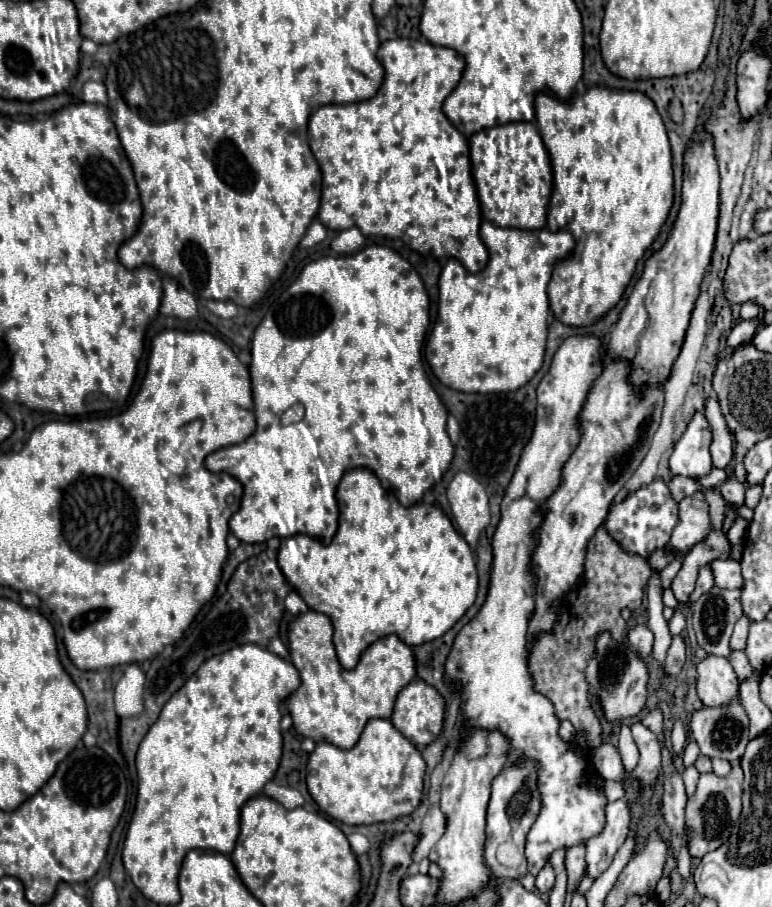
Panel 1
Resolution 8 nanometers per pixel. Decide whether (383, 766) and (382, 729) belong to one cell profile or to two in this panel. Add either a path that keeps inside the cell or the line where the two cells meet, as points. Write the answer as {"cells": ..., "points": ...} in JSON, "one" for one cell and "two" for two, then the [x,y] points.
{"cells":"one","points":[[384,748]]}

